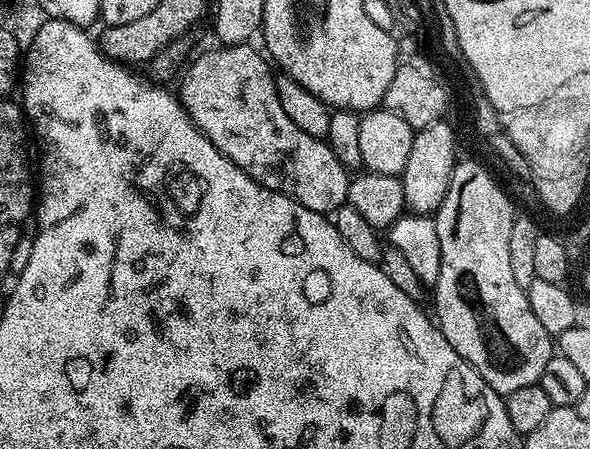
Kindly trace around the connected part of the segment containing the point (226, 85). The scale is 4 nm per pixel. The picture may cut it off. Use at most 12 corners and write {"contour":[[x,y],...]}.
{"contour":[[215,45],[179,101],[253,181],[322,215],[348,168],[289,121],[272,64]]}

